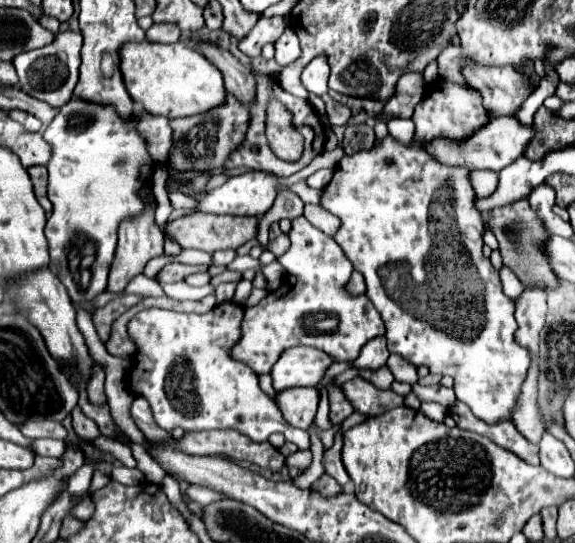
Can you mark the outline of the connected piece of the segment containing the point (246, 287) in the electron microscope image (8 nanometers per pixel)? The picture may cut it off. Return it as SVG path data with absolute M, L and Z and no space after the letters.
M245 279L239 281L235 291L234 301L236 303L241 303L245 301L246 298L250 295L252 288L253 285L251 281Z

